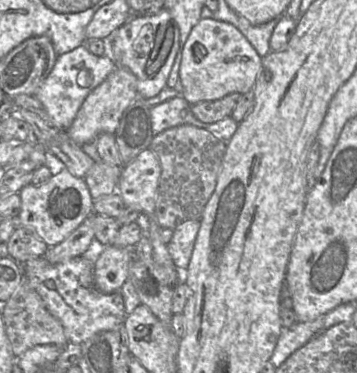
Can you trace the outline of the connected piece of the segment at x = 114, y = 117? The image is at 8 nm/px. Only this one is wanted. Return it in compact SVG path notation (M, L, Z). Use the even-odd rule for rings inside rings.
M116 66L115 70L96 88L94 88L82 103L73 123L66 129L69 137L78 145L94 141L101 133L113 133L119 125L124 110L136 99L141 98L137 92L137 78L128 69Z

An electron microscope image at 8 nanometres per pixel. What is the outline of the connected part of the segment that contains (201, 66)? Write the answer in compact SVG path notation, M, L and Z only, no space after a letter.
M202 17L192 28L180 52L180 97L190 104L252 91L262 66L262 57L247 38L232 24L214 18Z

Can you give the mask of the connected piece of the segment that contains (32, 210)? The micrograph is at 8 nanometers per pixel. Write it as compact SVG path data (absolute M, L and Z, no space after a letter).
M67 169L53 174L43 185L29 184L19 191L21 209L18 225L26 227L53 247L68 237L91 213L94 212L94 199L83 178L72 175Z

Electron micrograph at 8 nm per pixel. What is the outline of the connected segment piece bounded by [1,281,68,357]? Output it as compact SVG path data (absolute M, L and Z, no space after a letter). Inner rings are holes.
M24 281L17 291L1 305L5 332L15 357L37 345L64 347L68 340L60 321L46 308L40 295Z

